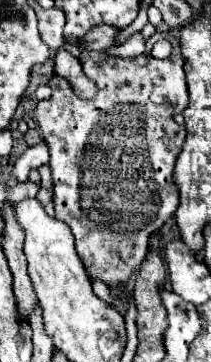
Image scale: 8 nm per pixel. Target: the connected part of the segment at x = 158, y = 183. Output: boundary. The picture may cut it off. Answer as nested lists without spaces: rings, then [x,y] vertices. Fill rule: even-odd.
[[[156,32],[150,38],[148,54],[154,42],[162,38],[172,42],[172,56],[166,60],[150,58],[146,68],[134,66],[129,58],[108,58],[102,52],[84,52],[84,72],[98,86],[96,98],[74,100],[74,90],[68,80],[54,75],[48,82],[52,98],[40,100],[34,110],[34,118],[50,150],[56,218],[70,226],[76,238],[78,256],[82,258],[88,276],[100,278],[110,286],[128,282],[136,266],[148,254],[150,236],[160,230],[178,208],[178,188],[172,180],[172,172],[182,150],[186,130],[172,120],[172,114],[180,114],[188,104],[188,88],[180,42],[170,32]]]

